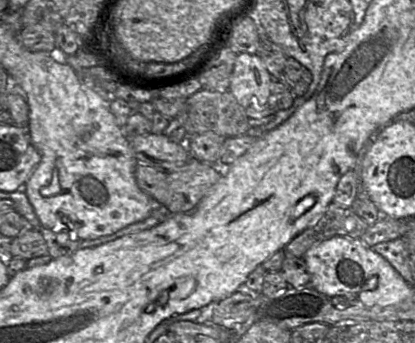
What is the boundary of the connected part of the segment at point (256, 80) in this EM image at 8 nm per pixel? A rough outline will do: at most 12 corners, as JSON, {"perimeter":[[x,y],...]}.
{"perimeter":[[238,53],[228,91],[244,109],[263,109],[271,74]]}

